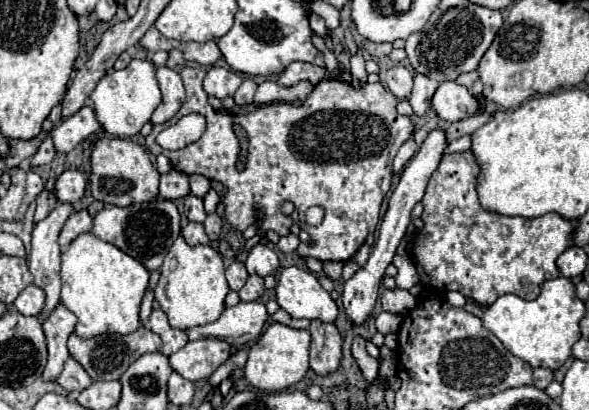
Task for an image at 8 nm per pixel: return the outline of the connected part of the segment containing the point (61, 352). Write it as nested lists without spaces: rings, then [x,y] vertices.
[[[59,304],[53,312],[49,312],[47,320],[43,322],[47,348],[49,348],[43,380],[55,380],[61,374],[63,364],[69,358],[67,338],[73,334],[75,324],[77,324],[77,316],[71,310],[67,310],[63,304]]]

